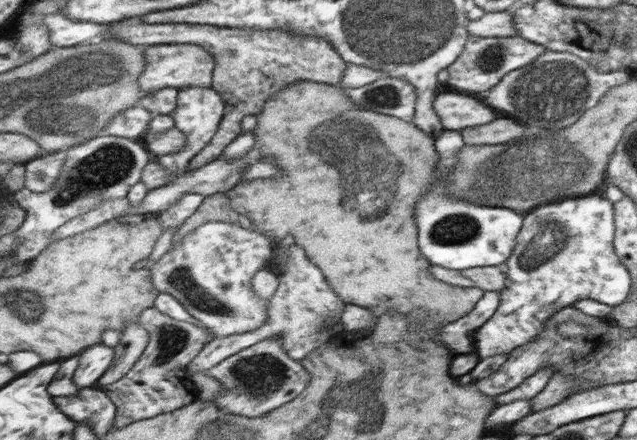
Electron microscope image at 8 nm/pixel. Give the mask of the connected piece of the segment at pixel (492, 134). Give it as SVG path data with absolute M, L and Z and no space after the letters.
M509 118L460 130L467 145L505 145L509 141L521 140L523 132L525 128Z

